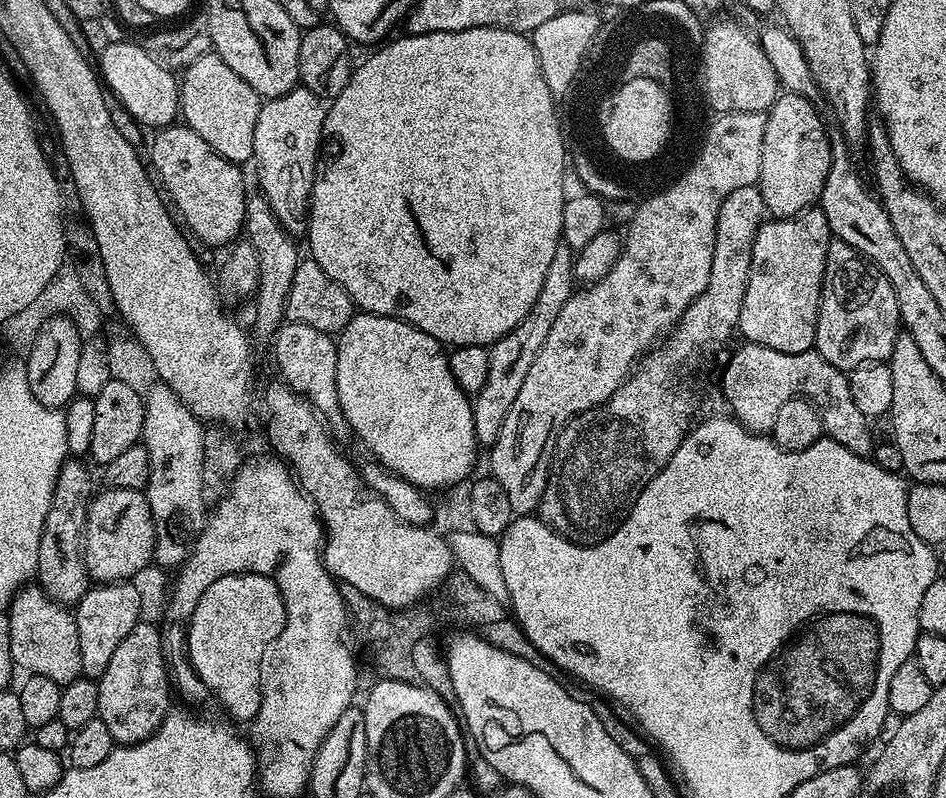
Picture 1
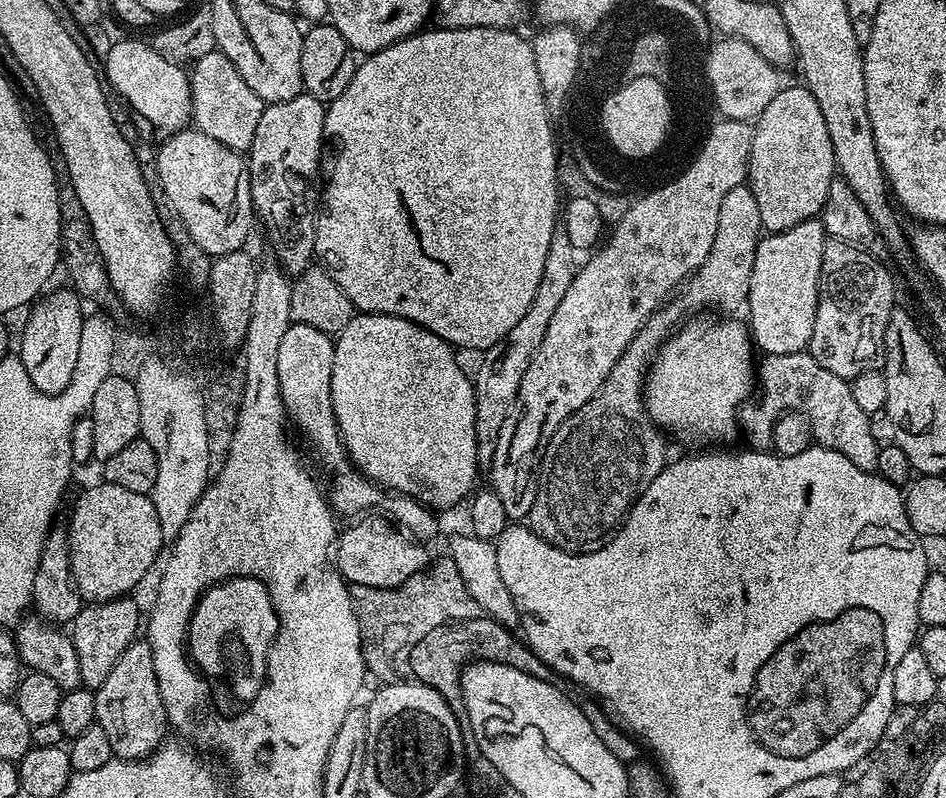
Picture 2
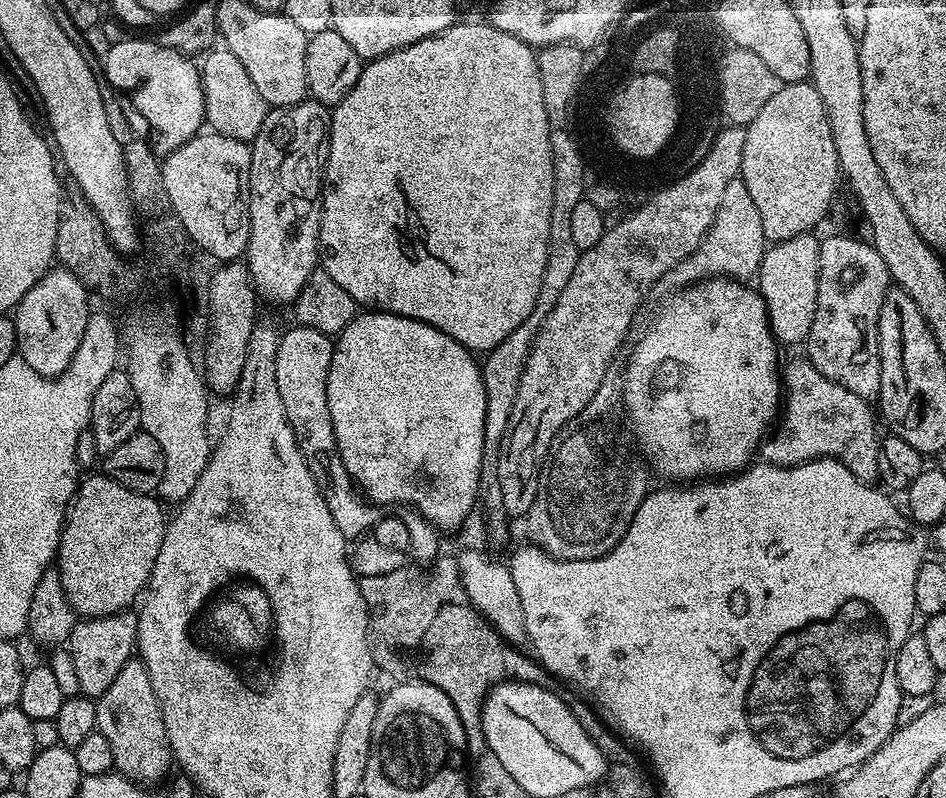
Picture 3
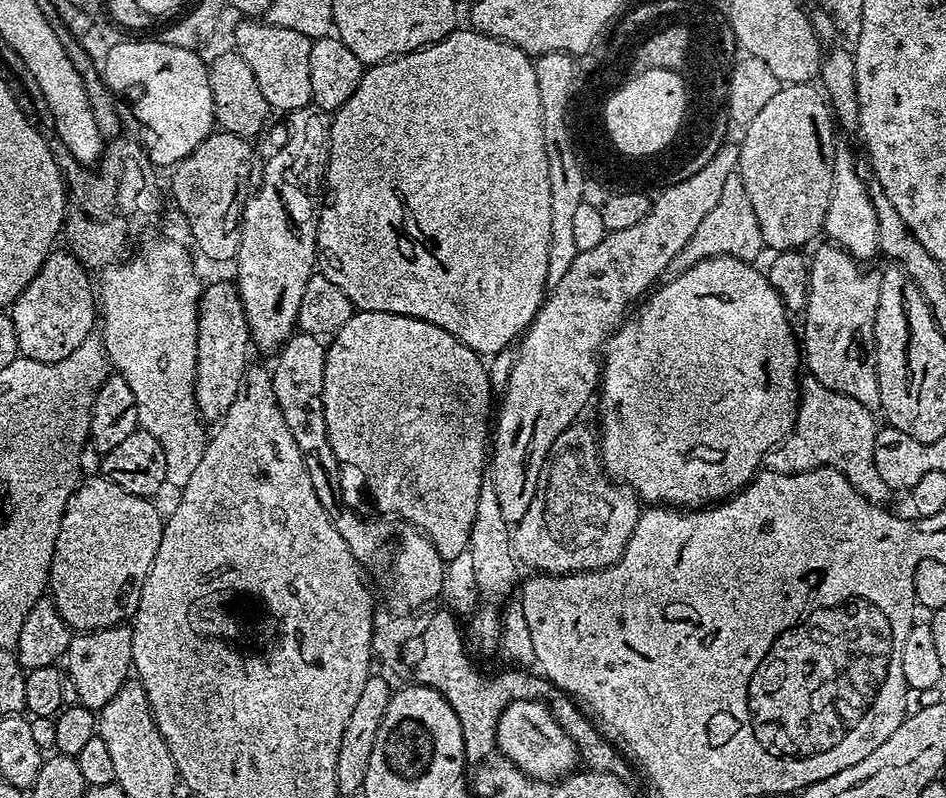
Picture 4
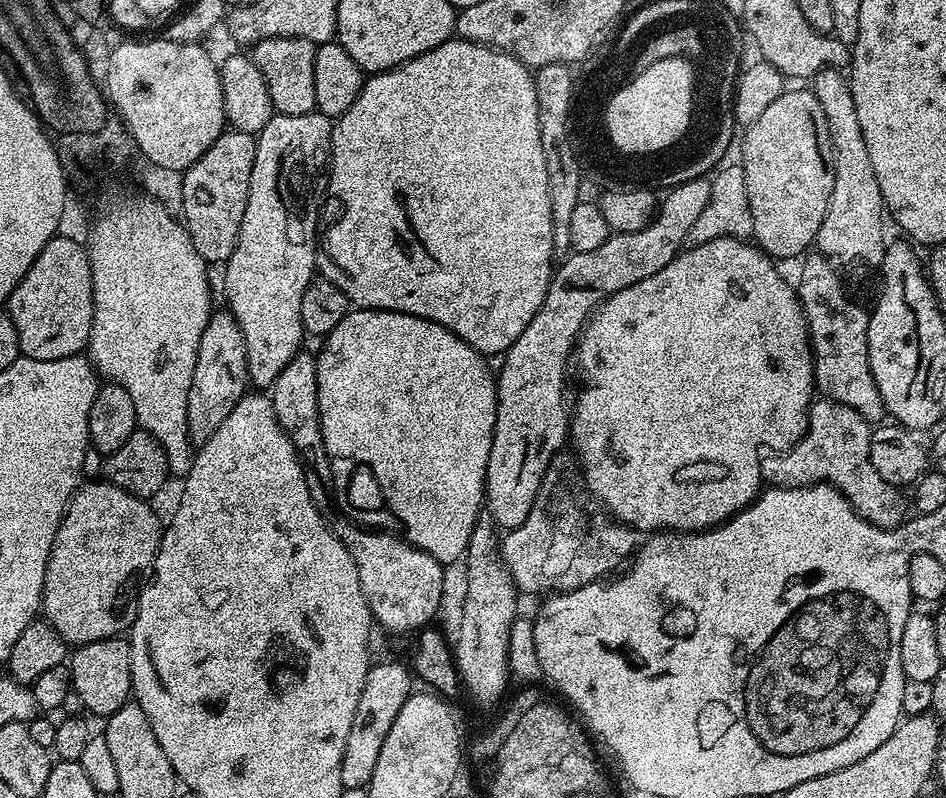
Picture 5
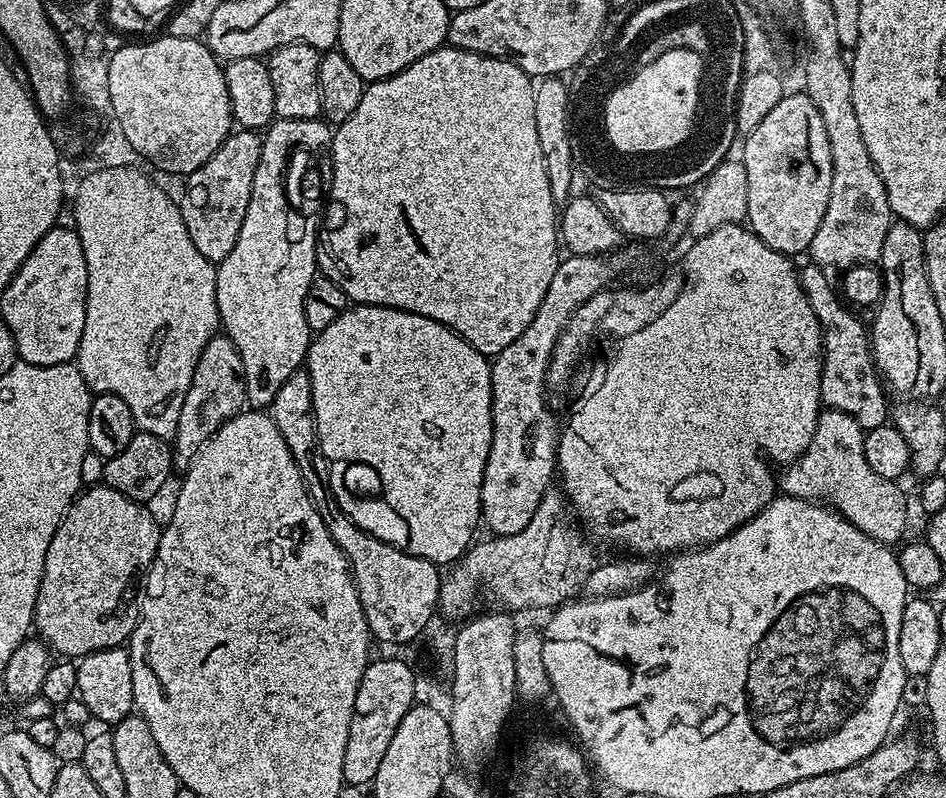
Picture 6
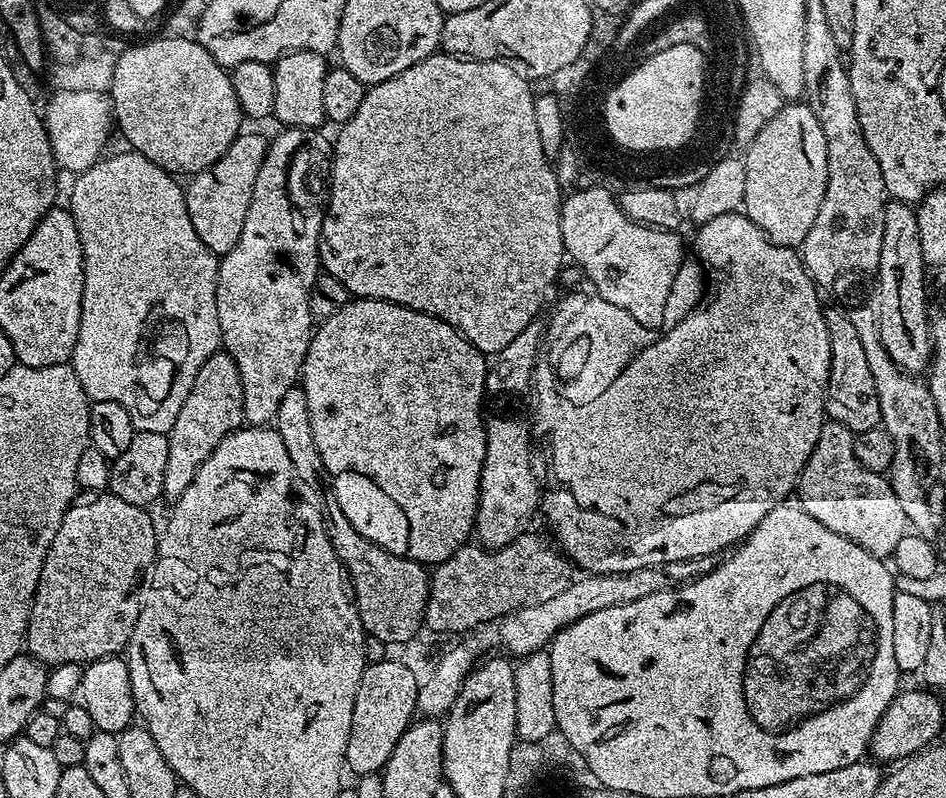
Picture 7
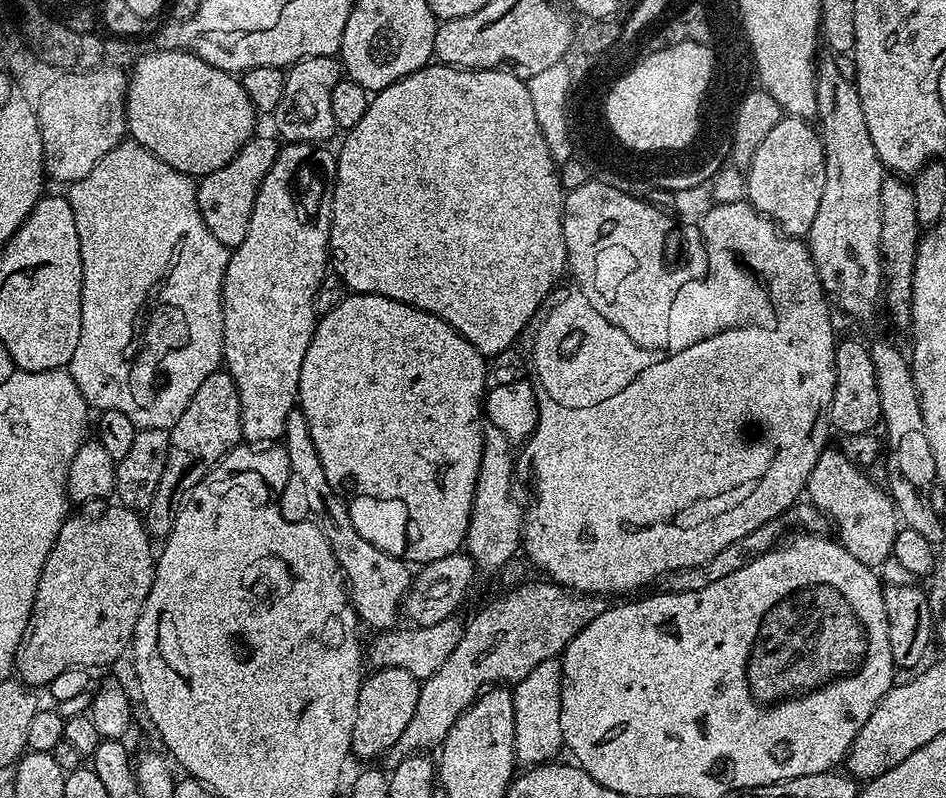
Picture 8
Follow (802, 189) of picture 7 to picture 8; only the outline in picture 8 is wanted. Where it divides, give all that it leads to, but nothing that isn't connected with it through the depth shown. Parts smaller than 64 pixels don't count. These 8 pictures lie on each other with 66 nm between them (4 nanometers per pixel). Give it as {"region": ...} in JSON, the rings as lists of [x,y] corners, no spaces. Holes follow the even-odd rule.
{"region":[[[785,115],[770,130],[770,135],[758,146],[757,153],[746,169],[746,200],[762,216],[768,217],[785,236],[807,237],[810,226],[814,226],[814,214],[822,203],[822,190],[826,186],[826,162],[824,161],[824,141],[820,133],[809,121],[801,116]]]}

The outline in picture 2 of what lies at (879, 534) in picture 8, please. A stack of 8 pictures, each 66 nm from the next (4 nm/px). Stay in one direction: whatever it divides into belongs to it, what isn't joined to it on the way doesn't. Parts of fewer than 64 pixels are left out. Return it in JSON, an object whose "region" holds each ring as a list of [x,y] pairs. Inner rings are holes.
{"region":[[[807,350],[794,354],[765,355],[763,359],[758,364],[758,392],[764,397],[753,395],[741,404],[739,410],[738,424],[742,436],[756,447],[753,449],[771,449],[777,416],[783,416],[786,410],[795,410],[810,418],[812,438],[819,447],[838,450],[838,454],[858,466],[858,470],[875,473],[879,466],[881,445],[876,444],[872,424],[852,393],[853,385],[838,378],[838,374],[830,374],[826,366],[818,366]]]}

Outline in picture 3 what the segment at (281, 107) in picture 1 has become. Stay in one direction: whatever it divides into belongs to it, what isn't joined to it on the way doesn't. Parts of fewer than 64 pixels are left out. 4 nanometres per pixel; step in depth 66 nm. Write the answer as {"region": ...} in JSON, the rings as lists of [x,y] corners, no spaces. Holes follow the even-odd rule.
{"region":[[[305,98],[300,104],[286,106],[285,108],[272,108],[268,117],[262,122],[262,130],[258,130],[256,139],[251,141],[252,165],[250,166],[250,182],[248,183],[248,217],[250,218],[250,238],[248,239],[248,250],[246,263],[248,266],[248,277],[252,279],[252,286],[257,297],[261,301],[269,300],[272,304],[291,305],[298,298],[302,286],[310,278],[312,272],[318,268],[318,241],[320,238],[320,210],[322,207],[322,149],[326,144],[326,120],[320,115],[326,112],[325,105],[317,100]]]}

